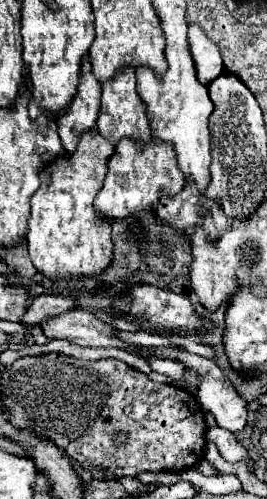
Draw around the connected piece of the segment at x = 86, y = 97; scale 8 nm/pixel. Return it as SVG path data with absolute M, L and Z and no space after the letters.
M86 57L82 65L82 85L78 89L78 97L74 97L74 105L70 105L70 113L58 119L58 135L62 139L66 153L76 151L82 133L96 129L96 121L100 113L100 95L102 95L102 87L98 85L98 81L94 81L94 77L90 77L90 61Z

